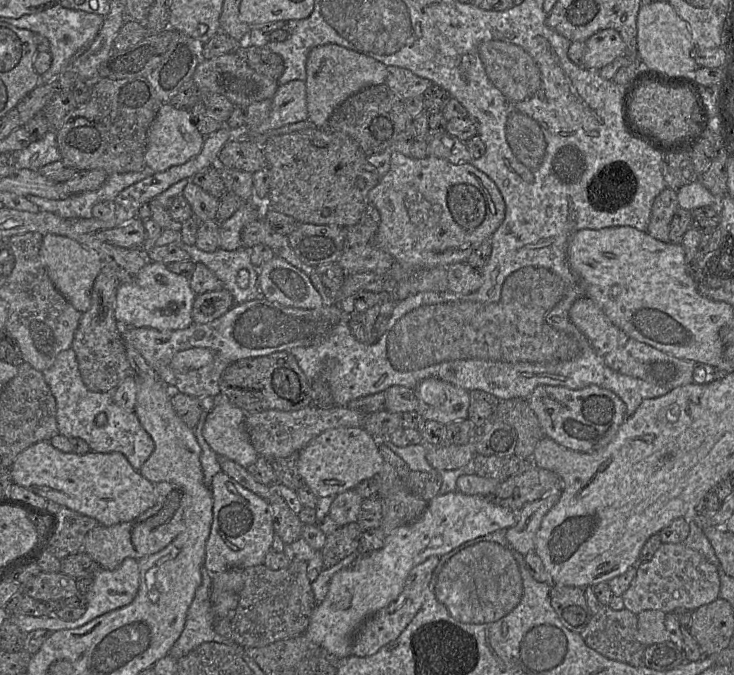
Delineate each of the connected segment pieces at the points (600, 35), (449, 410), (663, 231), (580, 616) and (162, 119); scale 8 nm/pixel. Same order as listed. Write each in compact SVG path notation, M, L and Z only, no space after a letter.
M611 28L596 32L584 43L582 66L589 69L601 69L626 51L626 44L621 35Z
M435 377L422 380L414 391L418 400L415 411L425 420L447 425L468 418L469 391Z
M664 188L652 203L646 232L659 241L669 242L669 225L677 207L676 191Z
M551 584L549 596L561 623L573 632L582 632L592 616L583 588Z
M164 103L148 129L145 152L146 166L157 173L184 164L201 152L203 141L204 136L192 122L187 109L177 109L170 103Z

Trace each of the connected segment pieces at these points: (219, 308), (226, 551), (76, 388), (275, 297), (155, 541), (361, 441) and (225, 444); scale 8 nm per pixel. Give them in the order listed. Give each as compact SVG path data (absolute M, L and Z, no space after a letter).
M226 289L196 295L192 309L193 322L210 323L227 313L234 305L234 298Z
M223 471L217 473L210 486L213 496L213 521L206 543L205 567L211 573L222 573L230 569L247 569L264 563L265 557L272 550L275 536L273 514L270 503L244 488Z
M71 347L60 352L54 364L42 373L56 401L59 434L68 439L83 439L94 452L120 452L139 471L153 453L155 444L135 411L128 411L116 404L111 392L89 390L81 378L76 354Z
M276 255L258 272L261 297L272 303L299 309L318 309L325 305L310 278Z
M169 482L155 484L157 503L135 520L106 527L99 525L91 530L83 542L83 551L102 569L113 571L126 558L139 560L162 551L185 529L184 494Z
M337 427L323 431L299 453L298 471L303 482L319 498L336 497L356 488L362 481L377 475L384 460L379 451L379 440L362 427Z
M223 394L214 396L214 406L208 413L203 427L203 436L217 455L225 456L247 468L259 457L251 444L245 427L246 412L232 404Z

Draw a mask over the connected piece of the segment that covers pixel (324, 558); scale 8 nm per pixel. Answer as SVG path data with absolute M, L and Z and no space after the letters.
M357 522L339 527L327 536L320 558L324 569L328 569L350 554L358 551L363 531Z

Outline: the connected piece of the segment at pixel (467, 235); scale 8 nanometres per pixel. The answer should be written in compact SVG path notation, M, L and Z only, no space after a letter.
M393 152L389 171L368 193L369 203L380 214L374 244L389 253L407 271L466 262L470 254L502 224L505 202L496 184L471 163L452 164L435 156L422 159Z

